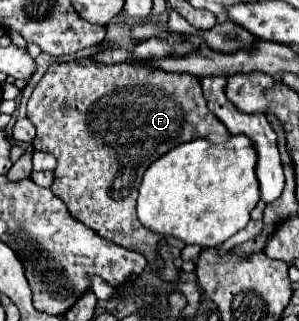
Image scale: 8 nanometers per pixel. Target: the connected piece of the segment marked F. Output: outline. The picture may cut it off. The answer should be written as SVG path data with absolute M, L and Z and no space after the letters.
M92 58L52 64L28 100L28 120L36 126L36 138L32 142L34 150L50 152L58 160L50 188L66 204L68 212L92 228L98 236L128 250L140 252L150 264L158 262L156 248L162 236L142 226L136 216L138 186L144 172L154 160L184 142L196 138L206 138L208 142L226 142L230 136L224 124L212 112L208 112L196 76L170 74L152 66L108 66Z

